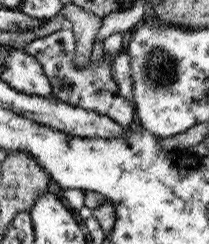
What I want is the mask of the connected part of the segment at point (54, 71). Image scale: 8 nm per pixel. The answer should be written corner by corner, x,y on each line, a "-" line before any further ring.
69,27
56,30
49,36
25,42
22,51
36,58
44,77
50,82
52,97
55,97
57,101
78,106
84,108
84,110
98,112
102,116
108,116
110,120
120,124
120,127
134,126
134,106
130,101
120,96
115,82
110,77
112,58
105,55
105,60
103,54
99,62
94,65
88,64
84,69
76,69
71,64
76,52
76,46

